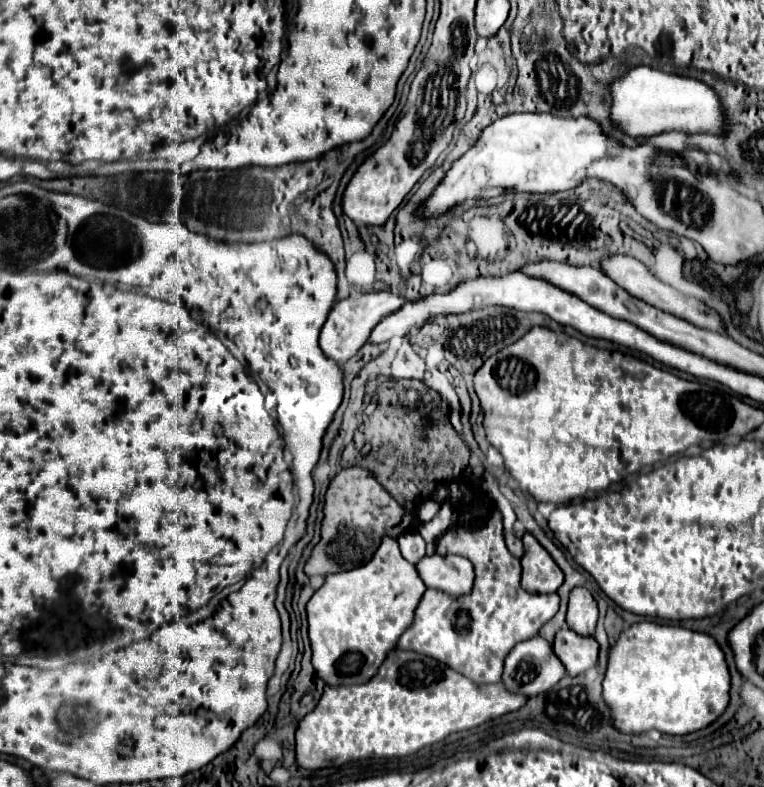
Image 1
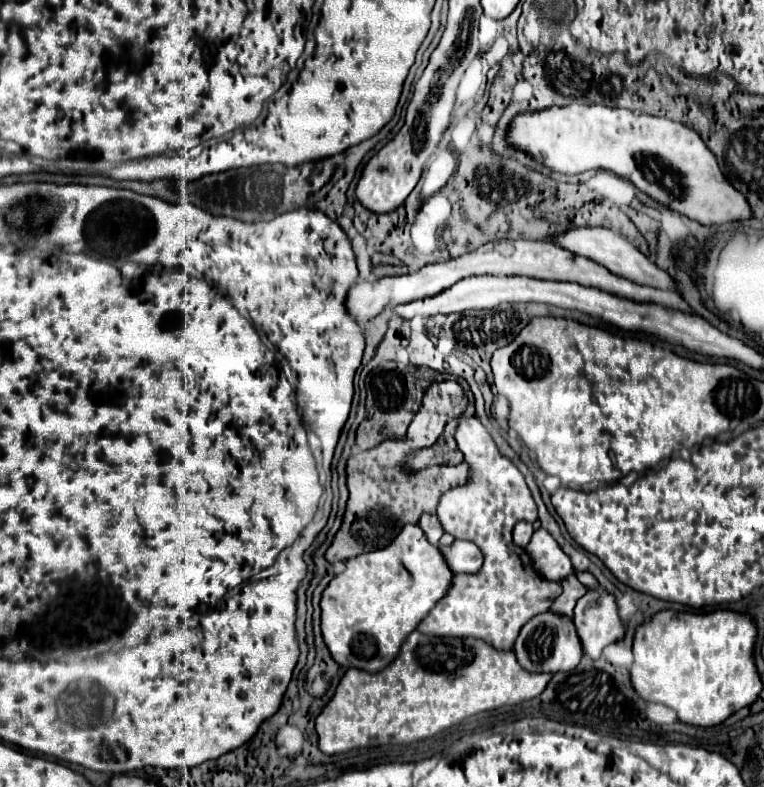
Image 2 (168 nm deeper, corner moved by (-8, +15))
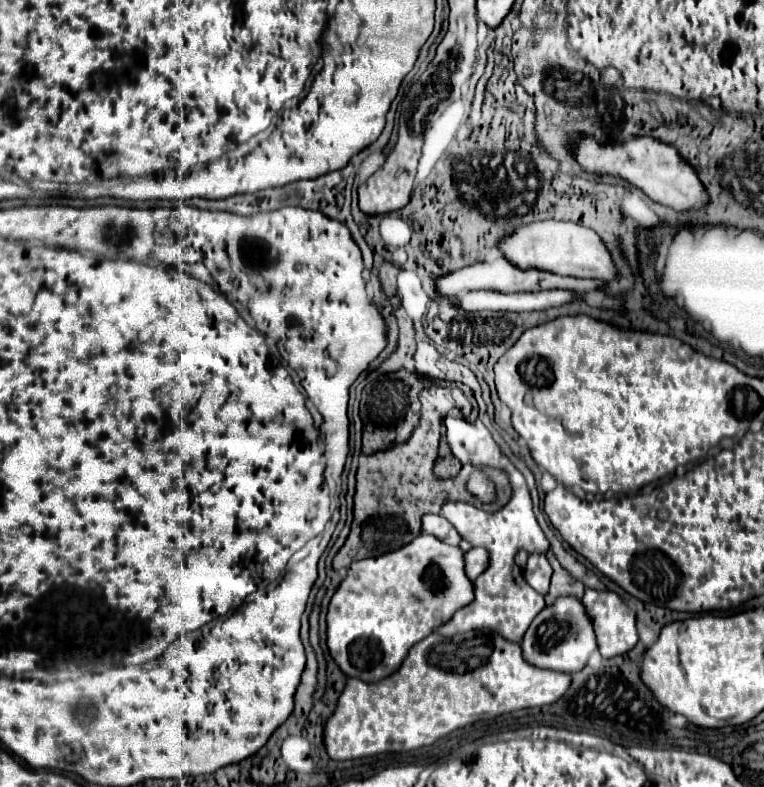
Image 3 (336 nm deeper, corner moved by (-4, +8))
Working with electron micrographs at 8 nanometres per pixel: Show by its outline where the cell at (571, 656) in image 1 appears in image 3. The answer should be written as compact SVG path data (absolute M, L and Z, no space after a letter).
M587 588L583 604L593 620L603 658L625 654L639 642L635 612L615 592Z

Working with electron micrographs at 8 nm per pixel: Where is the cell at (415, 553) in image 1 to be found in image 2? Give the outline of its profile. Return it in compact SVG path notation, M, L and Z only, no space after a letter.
M423 515L421 519L419 519L419 527L423 529L423 533L425 533L425 537L427 537L427 541L431 541L431 545L437 545L439 543L439 539L441 539L441 535L443 535L443 527L439 525L439 519L435 517L435 515Z

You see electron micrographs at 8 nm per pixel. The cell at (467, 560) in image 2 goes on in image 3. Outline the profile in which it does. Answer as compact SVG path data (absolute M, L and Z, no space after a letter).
M471 548L467 552L467 576L475 580L489 566L489 554L485 548Z

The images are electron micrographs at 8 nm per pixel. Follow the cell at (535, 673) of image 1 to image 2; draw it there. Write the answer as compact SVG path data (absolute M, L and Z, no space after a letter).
M547 611L543 615L535 615L529 619L513 647L513 653L523 669L529 673L557 673L557 671L571 671L577 667L579 659L583 657L583 649L579 645L579 637L575 633L575 627L569 619L559 617L553 611Z

